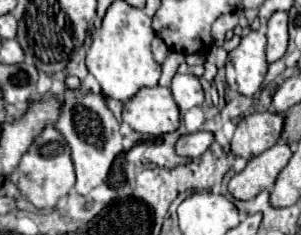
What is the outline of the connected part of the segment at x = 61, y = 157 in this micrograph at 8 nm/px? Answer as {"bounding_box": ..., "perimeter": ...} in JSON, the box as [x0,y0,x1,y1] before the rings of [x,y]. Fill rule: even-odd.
{"bounding_box":[16,125,76,209],"perimeter":[[[46,125],[16,167],[16,187],[22,197],[26,197],[36,209],[52,209],[56,207],[58,199],[62,199],[70,191],[74,181],[76,175],[70,161],[70,149],[64,137],[52,125]]]}

